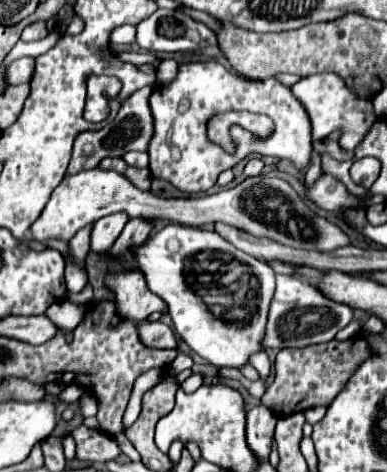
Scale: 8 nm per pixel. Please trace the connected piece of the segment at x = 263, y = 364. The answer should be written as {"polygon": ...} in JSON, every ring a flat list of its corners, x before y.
{"polygon":[[264,351,252,355,252,357,250,357,250,365,258,369,258,373,260,373,262,379,268,379,268,375,272,373,272,361,268,359,268,355,266,355]]}

